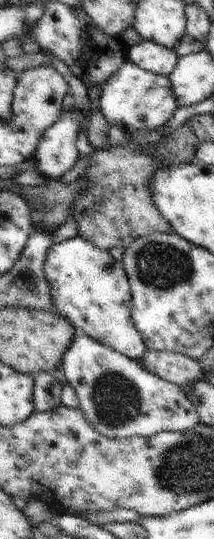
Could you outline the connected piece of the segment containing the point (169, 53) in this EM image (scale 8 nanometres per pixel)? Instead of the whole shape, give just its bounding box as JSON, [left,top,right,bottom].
[130,39,180,76]

